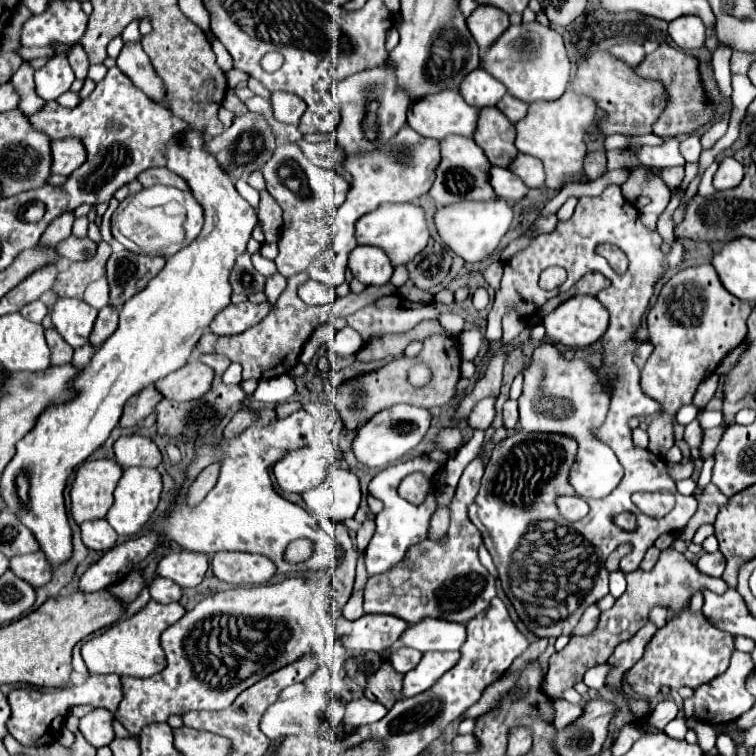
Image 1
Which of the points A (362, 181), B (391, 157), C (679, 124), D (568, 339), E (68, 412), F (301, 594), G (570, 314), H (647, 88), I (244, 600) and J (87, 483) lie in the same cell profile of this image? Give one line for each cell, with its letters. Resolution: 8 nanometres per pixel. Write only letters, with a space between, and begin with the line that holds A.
A B
C
D G
E
F I
H
J

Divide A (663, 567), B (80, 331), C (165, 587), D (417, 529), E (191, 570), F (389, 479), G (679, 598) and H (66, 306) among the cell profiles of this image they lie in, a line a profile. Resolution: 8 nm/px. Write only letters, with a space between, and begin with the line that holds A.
A G
B H
C
D F
E

